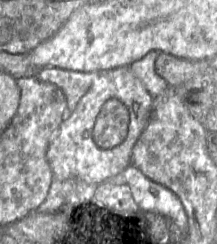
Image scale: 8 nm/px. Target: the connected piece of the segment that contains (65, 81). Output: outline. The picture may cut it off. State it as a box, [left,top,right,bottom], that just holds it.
[36,67,99,115]

